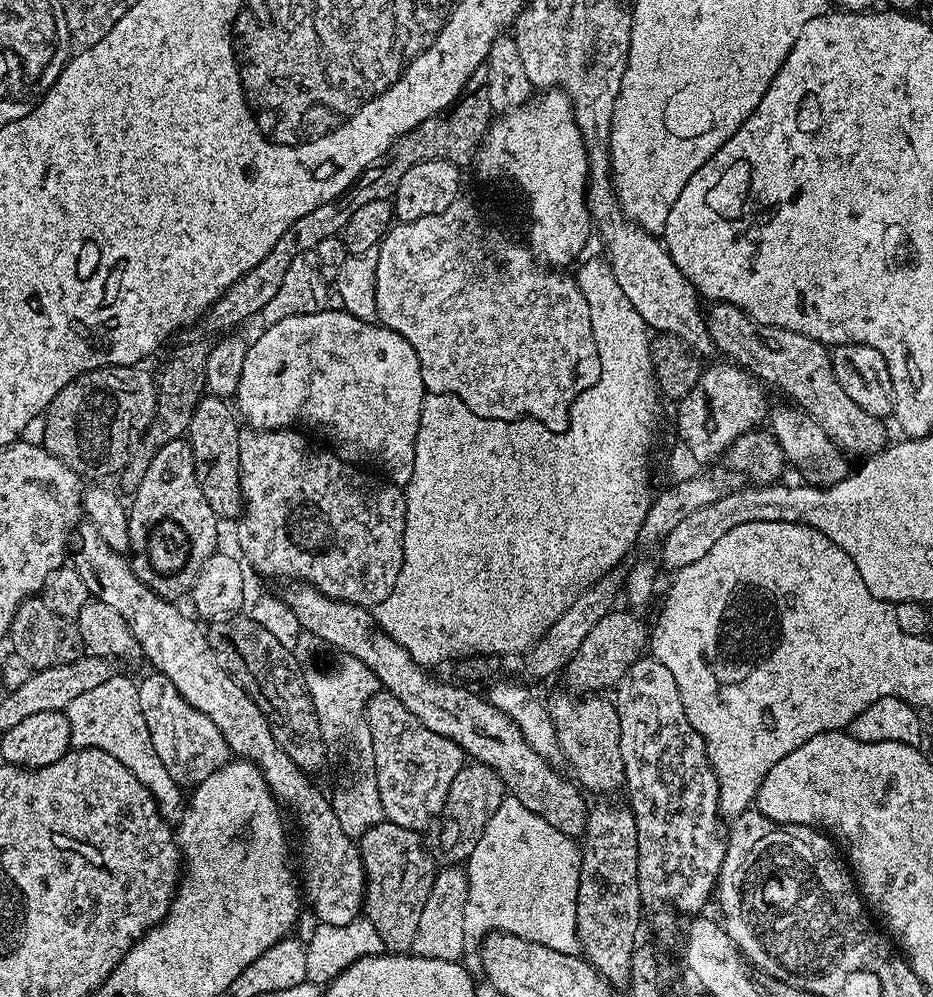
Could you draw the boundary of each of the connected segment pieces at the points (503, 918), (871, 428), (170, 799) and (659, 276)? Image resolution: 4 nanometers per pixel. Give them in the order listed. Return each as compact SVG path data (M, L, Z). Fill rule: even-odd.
M505 798L498 810L494 810L490 822L484 825L482 838L478 838L472 855L466 861L468 899L488 915L489 922L497 929L523 932L524 936L544 940L560 949L575 948L572 925L578 898L580 857L581 849L573 837L560 833L538 814L528 810L522 802Z
M716 302L711 308L716 315L715 331L720 331L728 339L729 346L752 363L751 371L765 385L773 384L774 387L781 388L792 399L789 401L795 402L808 415L813 416L845 453L853 452L859 458L871 458L889 447L890 439L888 440L888 432L884 429L885 421L867 413L846 394L835 376L833 357L825 345L800 332L759 324L732 304Z
M112 674L108 681L99 683L94 690L86 690L78 698L74 698L67 706L66 715L70 722L72 743L76 748L98 748L114 754L114 758L118 758L118 762L122 762L122 766L126 766L126 770L130 770L130 774L138 778L138 782L152 791L157 805L165 813L181 807L181 785L170 778L166 766L162 766L154 750L152 735L142 714L140 690L135 679L132 681L128 676Z
M631 222L623 223L613 230L606 253L612 265L612 272L622 286L622 292L630 298L638 314L642 314L649 329L677 336L701 357L710 355L713 333L710 331L709 321L707 324L700 313L701 301L698 299L696 288L682 274L682 270L674 266L668 249L653 233Z

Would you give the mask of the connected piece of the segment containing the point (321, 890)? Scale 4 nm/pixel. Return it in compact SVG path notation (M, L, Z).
M126 559L123 564L120 564L120 568L116 568L116 576L112 576L112 572L108 572L108 580L100 580L100 584L104 584L104 596L108 596L106 605L112 606L129 624L129 630L133 634L139 651L144 651L145 658L152 663L151 667L155 671L161 672L166 678L170 678L170 682L174 682L178 694L182 694L184 701L190 706L194 706L194 710L206 714L206 718L210 718L210 722L214 722L214 726L218 726L218 730L222 730L222 738L226 738L229 753L233 757L256 765L264 775L264 783L273 797L281 805L289 804L296 811L296 820L300 823L300 840L304 843L304 853L300 856L300 868L304 871L303 895L306 897L307 903L309 900L319 910L334 906L340 894L339 876L342 874L342 866L350 855L350 849L348 849L350 836L339 825L331 799L327 795L324 797L312 785L313 777L300 769L280 749L272 733L273 725L268 724L263 710L256 705L257 701L249 696L241 684L224 669L222 662L218 662L208 641L207 631L203 627L200 629L186 613L179 612L170 601L163 600L154 589L140 584L140 580L132 568L133 565Z

